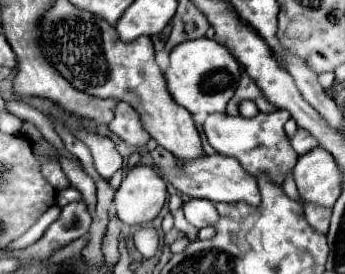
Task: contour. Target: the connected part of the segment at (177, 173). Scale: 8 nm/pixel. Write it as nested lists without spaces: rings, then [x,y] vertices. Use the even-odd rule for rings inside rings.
[[[156,147],[154,151],[150,151],[154,163],[162,169],[162,175],[180,191],[186,193],[190,197],[198,197],[198,199],[208,199],[214,203],[240,203],[244,201],[246,205],[258,207],[260,205],[260,189],[258,189],[258,181],[248,175],[242,165],[234,159],[234,157],[226,157],[226,155],[206,155],[204,161],[184,161],[184,169],[176,167],[176,159],[172,153],[168,153],[164,147]]]

